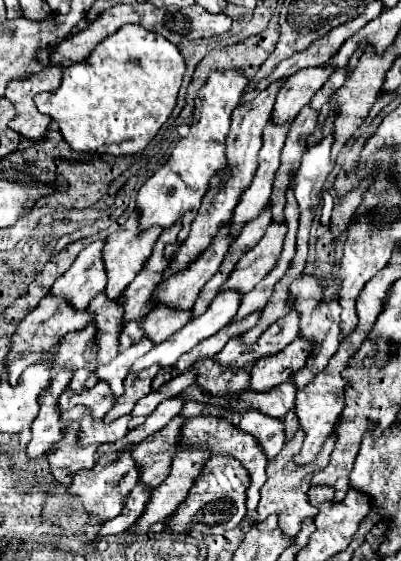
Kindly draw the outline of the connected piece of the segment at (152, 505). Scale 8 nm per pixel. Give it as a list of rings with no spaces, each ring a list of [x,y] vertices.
[[[181,451],[181,455],[173,457],[171,463],[171,471],[167,475],[167,479],[151,489],[151,497],[145,505],[143,515],[135,521],[133,527],[129,527],[129,533],[139,535],[139,533],[149,533],[151,525],[163,521],[163,517],[167,517],[167,513],[173,513],[173,509],[179,505],[179,499],[183,501],[189,491],[189,485],[195,481],[193,477],[199,473],[201,465],[209,459],[207,453],[201,451]]]

